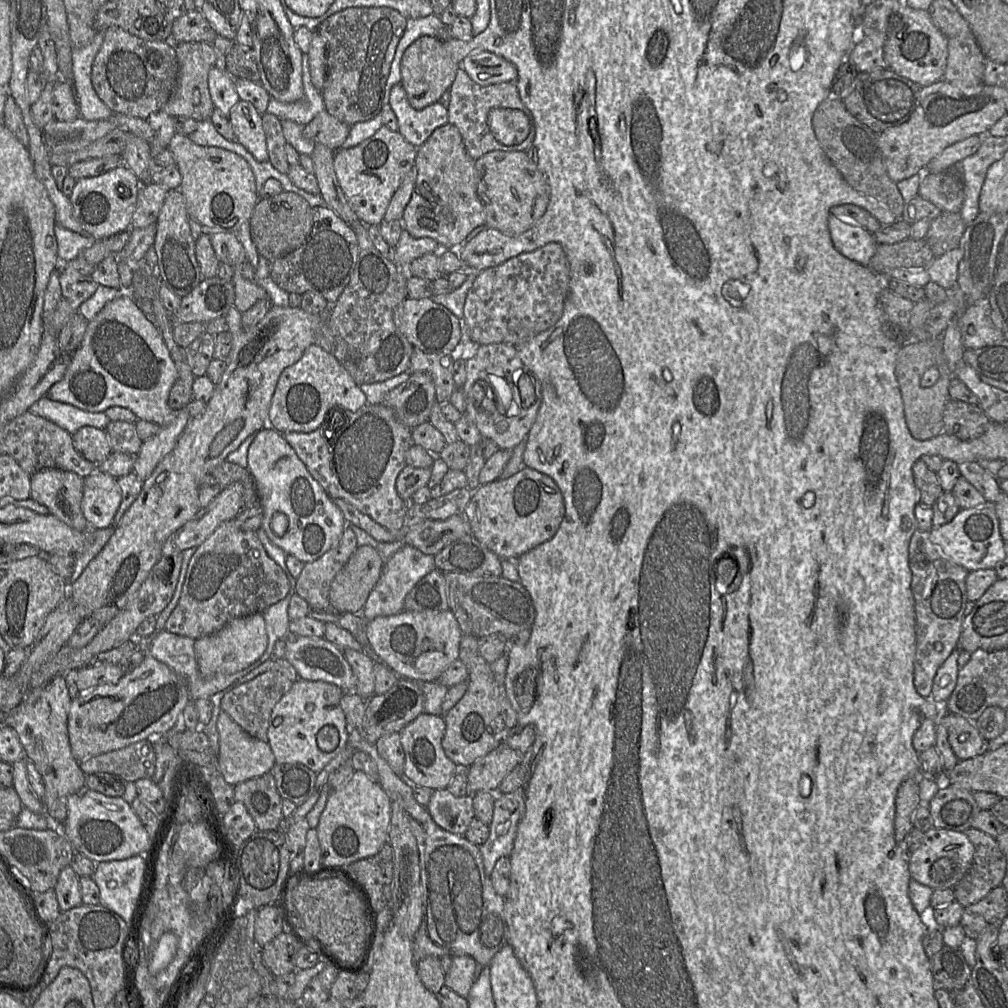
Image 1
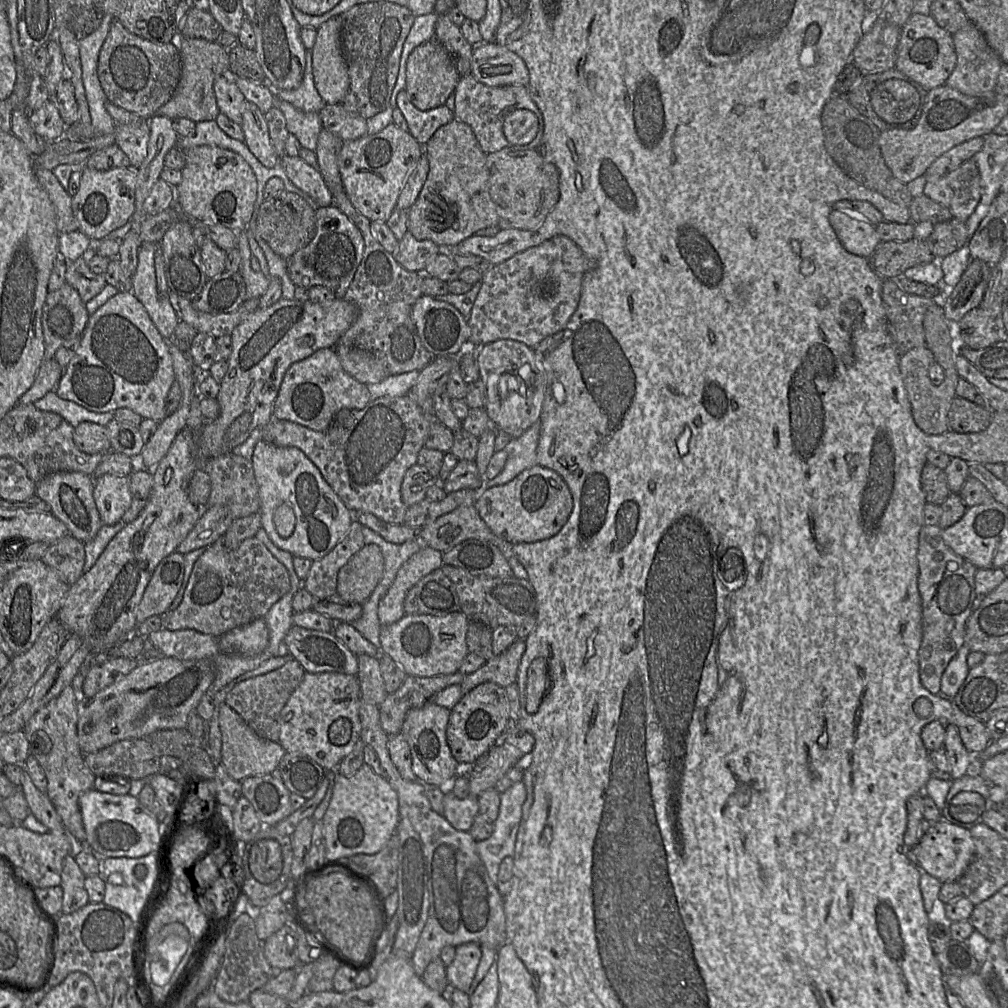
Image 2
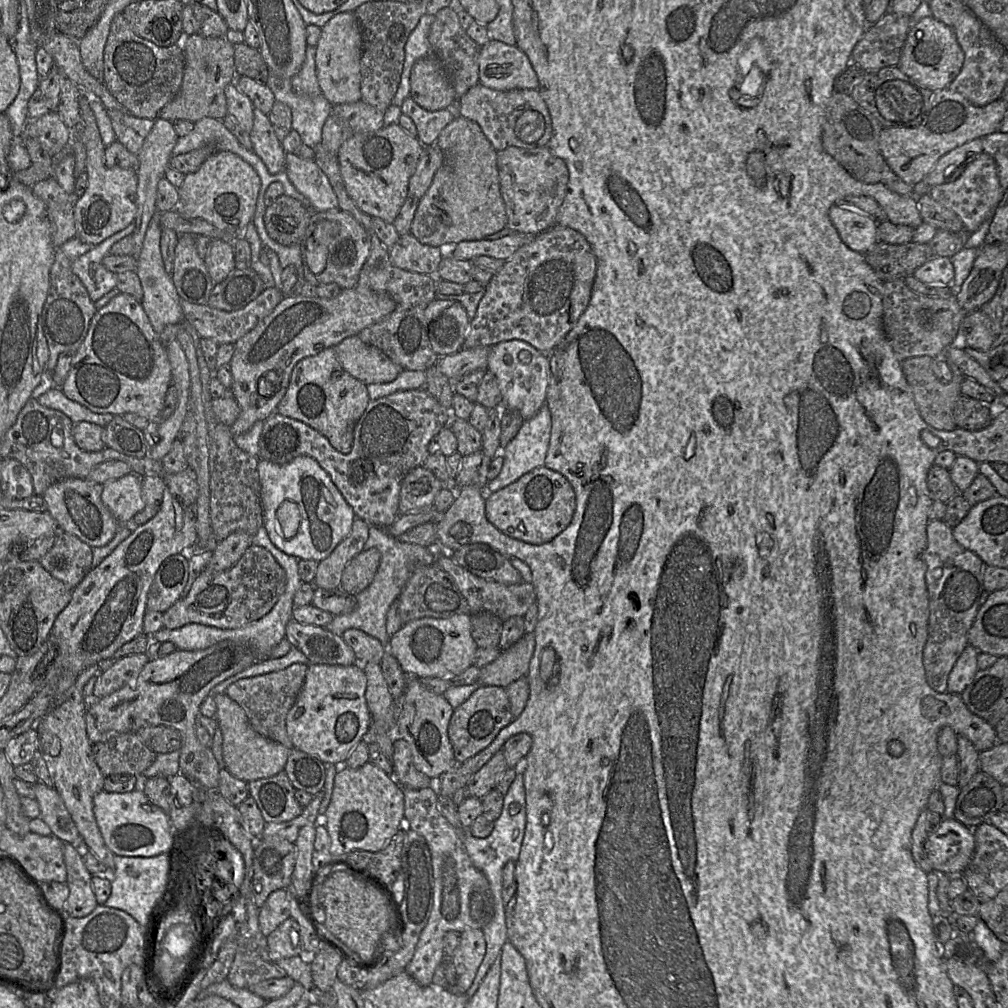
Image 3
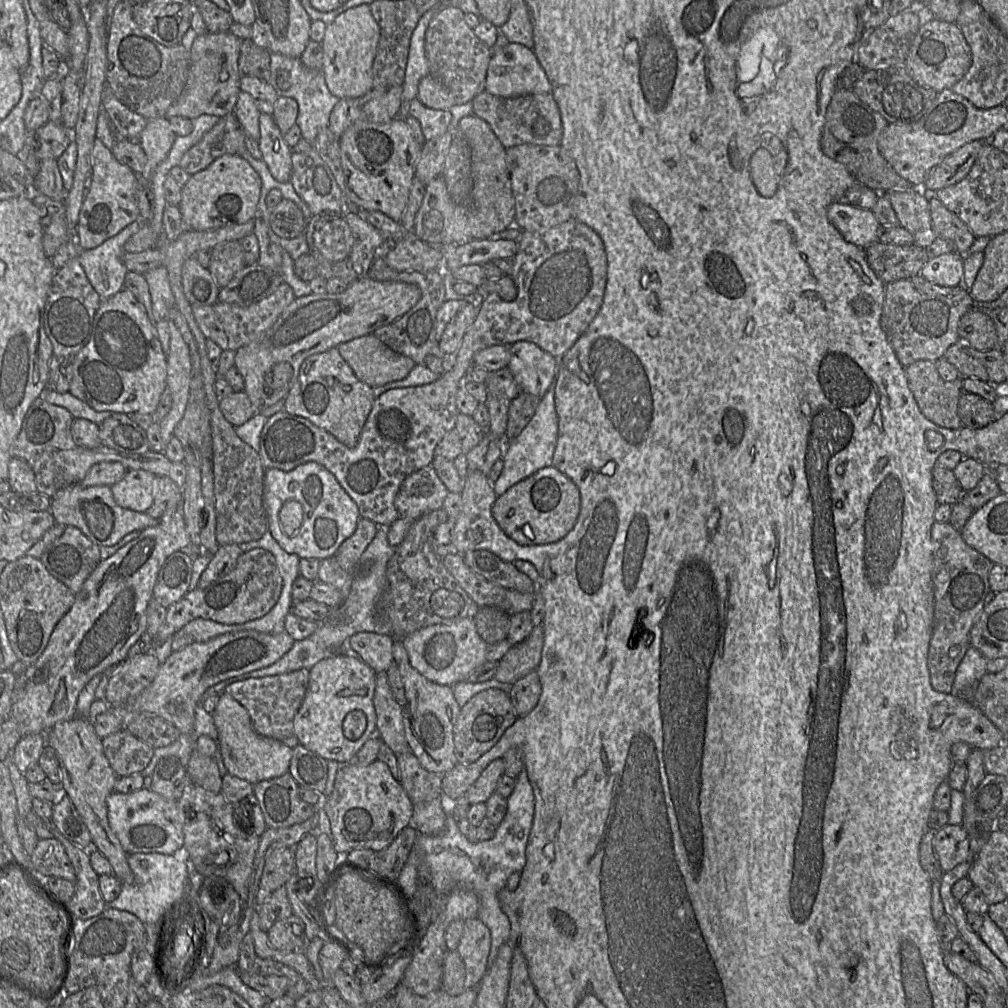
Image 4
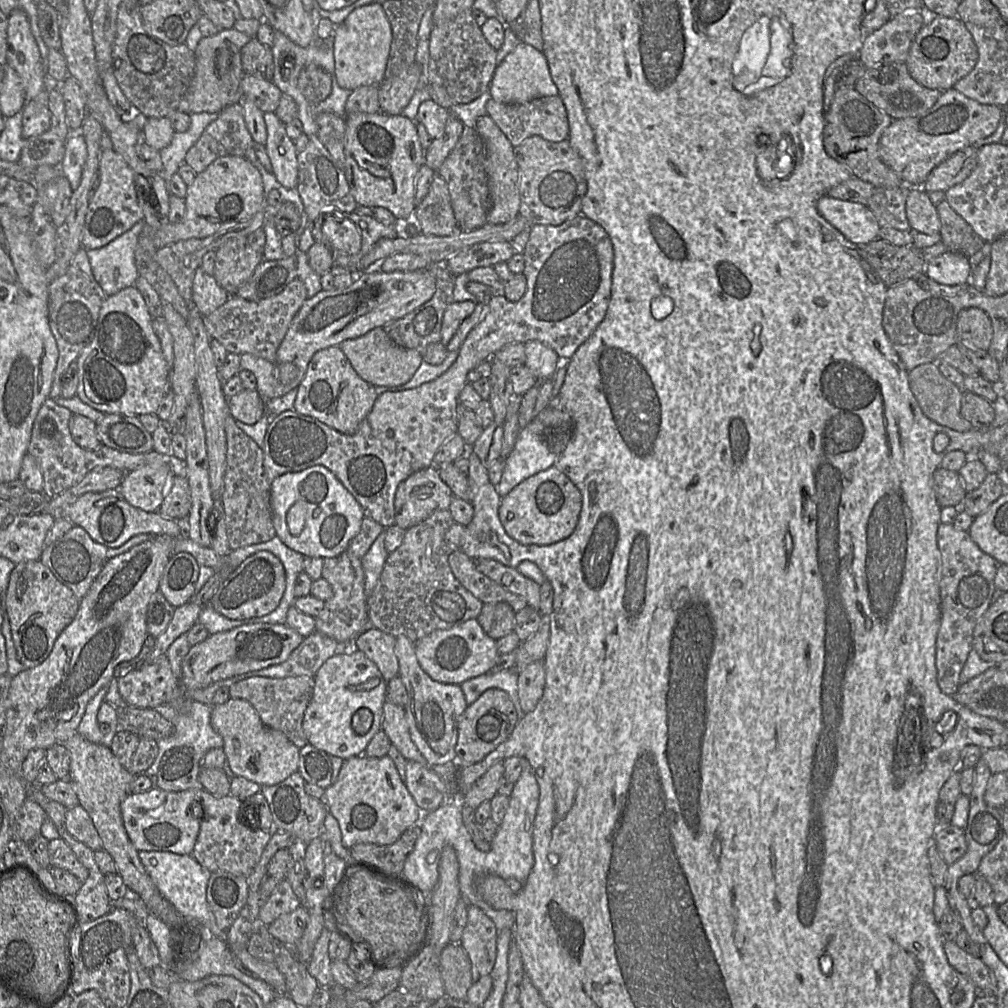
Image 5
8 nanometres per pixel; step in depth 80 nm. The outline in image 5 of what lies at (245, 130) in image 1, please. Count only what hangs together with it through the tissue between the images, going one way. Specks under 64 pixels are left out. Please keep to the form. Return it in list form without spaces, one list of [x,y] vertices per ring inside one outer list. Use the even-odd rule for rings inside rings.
[[[274,112],[264,113],[267,128],[266,152],[272,164],[272,173],[285,188],[294,189],[298,182],[298,152],[295,141],[286,133],[286,125]]]

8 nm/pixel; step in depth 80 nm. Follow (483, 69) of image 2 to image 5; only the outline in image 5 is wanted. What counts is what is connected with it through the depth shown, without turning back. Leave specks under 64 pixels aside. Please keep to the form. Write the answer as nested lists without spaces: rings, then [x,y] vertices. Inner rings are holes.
[[[523,42],[496,67],[489,91],[492,99],[505,104],[524,104],[537,98],[559,95],[543,52]]]

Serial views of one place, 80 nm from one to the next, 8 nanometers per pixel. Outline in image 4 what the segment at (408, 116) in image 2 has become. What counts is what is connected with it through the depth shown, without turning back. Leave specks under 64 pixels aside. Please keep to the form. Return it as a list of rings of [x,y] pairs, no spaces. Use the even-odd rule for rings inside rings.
[[[414,99],[410,101],[409,115],[419,121],[426,141],[450,130],[452,115],[449,110],[431,109],[424,106],[418,99]]]

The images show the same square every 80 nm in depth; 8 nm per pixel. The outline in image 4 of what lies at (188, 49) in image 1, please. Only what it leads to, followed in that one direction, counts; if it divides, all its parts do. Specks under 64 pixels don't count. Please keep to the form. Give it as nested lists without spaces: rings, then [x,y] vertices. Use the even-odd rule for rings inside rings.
[[[229,31],[198,35],[190,48],[190,68],[185,88],[165,117],[181,116],[193,120],[203,114],[223,117],[232,113],[241,92],[242,74],[238,60],[242,41]]]

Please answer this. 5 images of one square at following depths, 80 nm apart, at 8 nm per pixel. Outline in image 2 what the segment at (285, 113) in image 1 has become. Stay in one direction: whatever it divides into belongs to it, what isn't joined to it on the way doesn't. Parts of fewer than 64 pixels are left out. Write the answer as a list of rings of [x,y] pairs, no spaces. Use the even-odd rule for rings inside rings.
[[[312,49],[306,50],[302,82],[295,90],[277,91],[277,97],[306,112],[320,112],[326,102],[318,93],[313,77]]]

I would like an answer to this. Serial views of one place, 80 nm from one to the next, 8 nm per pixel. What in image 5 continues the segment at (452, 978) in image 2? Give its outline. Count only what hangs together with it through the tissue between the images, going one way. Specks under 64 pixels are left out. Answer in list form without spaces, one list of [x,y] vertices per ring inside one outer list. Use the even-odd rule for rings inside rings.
[[[469,905],[460,945],[470,958],[473,983],[490,975],[496,960],[497,937],[494,922],[480,908]]]

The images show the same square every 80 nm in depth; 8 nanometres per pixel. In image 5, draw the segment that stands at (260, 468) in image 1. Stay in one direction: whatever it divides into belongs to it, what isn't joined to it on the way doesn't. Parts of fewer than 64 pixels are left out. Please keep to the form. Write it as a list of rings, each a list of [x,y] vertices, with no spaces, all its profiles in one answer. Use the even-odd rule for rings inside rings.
[[[321,465],[275,478],[270,483],[270,502],[276,536],[288,548],[306,557],[333,558],[345,552],[351,539],[359,533],[364,518],[362,507],[354,496]],[[296,502],[305,504],[306,520],[302,532],[293,536],[288,530],[286,514]]]

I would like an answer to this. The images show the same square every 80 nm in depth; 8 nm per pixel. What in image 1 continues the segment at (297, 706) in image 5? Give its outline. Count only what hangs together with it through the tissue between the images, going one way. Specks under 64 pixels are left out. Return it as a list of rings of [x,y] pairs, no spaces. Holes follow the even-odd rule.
[[[285,657],[274,658],[267,671],[226,693],[221,700],[221,709],[251,736],[267,742],[267,730],[272,710],[298,678],[296,669]]]

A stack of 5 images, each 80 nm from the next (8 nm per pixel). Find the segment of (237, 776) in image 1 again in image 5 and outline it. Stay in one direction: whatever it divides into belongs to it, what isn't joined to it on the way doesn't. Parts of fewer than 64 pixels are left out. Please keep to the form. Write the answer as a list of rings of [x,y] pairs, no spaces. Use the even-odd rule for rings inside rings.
[[[229,698],[223,704],[211,706],[211,724],[223,738],[227,763],[236,776],[267,786],[277,784],[297,772],[300,748],[283,732],[264,725],[247,700]]]

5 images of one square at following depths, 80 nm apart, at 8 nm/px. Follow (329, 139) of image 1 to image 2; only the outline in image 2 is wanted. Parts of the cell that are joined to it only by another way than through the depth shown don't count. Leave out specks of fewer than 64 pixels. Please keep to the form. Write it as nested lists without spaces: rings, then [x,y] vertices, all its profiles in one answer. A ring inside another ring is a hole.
[[[325,104],[319,114],[323,128],[345,142],[367,134],[367,119],[349,113],[341,104]]]

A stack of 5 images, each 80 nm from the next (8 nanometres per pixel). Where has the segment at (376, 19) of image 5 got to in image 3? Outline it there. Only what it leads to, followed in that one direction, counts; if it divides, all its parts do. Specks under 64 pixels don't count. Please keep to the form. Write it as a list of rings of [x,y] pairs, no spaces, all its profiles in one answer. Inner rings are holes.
[[[354,11],[335,15],[321,28],[316,45],[316,74],[322,94],[332,105],[361,99],[361,47],[361,26]]]

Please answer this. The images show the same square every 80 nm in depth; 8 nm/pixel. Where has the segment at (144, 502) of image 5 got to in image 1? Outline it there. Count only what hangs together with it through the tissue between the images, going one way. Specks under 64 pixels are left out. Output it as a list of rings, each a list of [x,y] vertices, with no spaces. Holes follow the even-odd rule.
[[[97,470],[84,478],[81,509],[91,529],[111,527],[121,499],[117,478]]]

